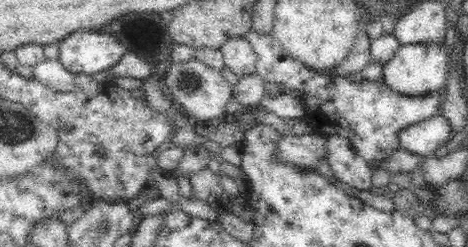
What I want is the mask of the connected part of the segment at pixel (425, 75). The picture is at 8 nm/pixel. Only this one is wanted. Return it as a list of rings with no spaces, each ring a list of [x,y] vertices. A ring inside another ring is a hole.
[[[407,44],[400,46],[395,56],[383,67],[382,82],[389,90],[405,97],[437,93],[448,78],[447,50],[443,44]]]

